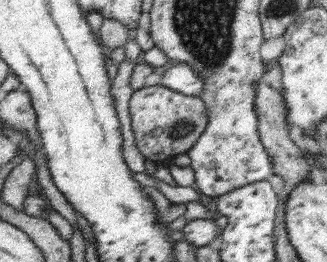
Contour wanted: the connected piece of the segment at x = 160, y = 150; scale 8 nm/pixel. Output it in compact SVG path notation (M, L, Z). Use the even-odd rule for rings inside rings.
M161 84L134 92L130 102L136 146L146 160L156 165L171 163L177 155L190 152L207 131L207 104L201 96L189 96Z

